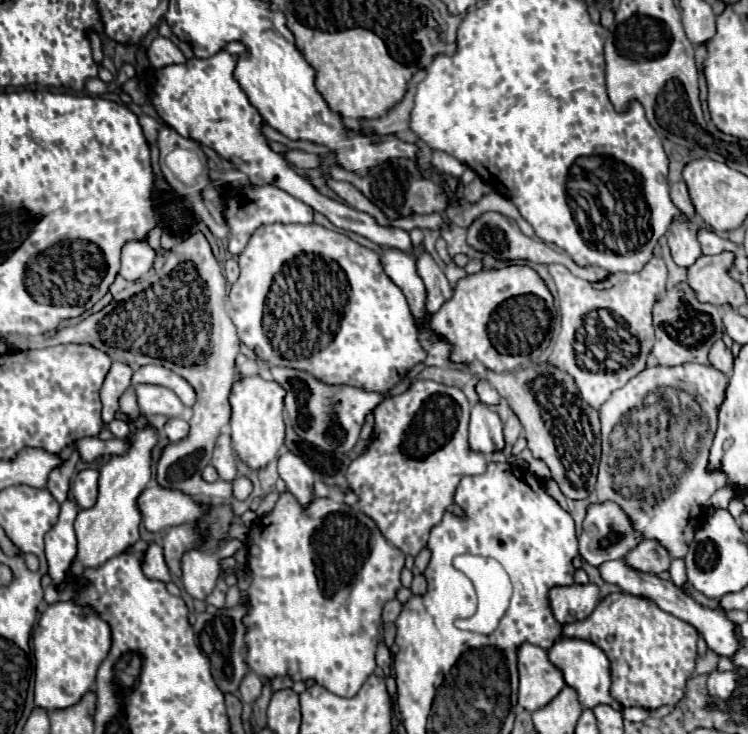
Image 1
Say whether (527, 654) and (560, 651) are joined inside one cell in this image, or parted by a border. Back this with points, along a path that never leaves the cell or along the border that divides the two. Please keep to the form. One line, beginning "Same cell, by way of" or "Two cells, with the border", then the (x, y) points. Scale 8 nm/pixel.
Two cells, with the border (546, 649), (550, 661), (558, 669), (560, 669), (560, 671), (562, 671), (566, 685)

